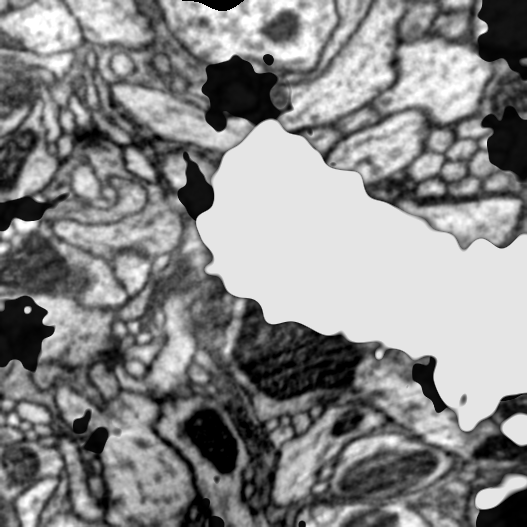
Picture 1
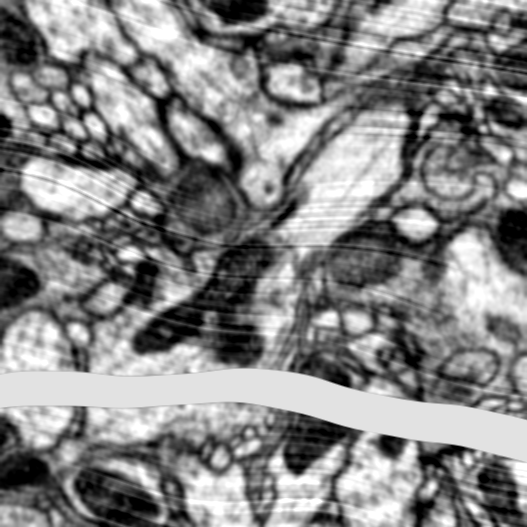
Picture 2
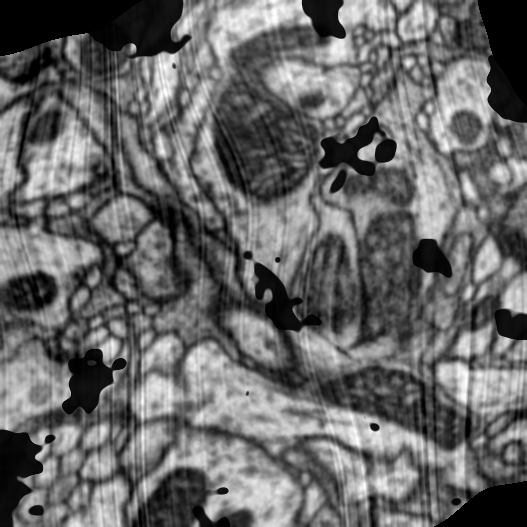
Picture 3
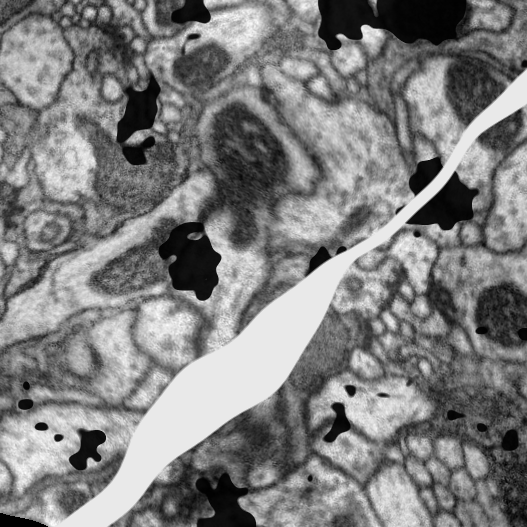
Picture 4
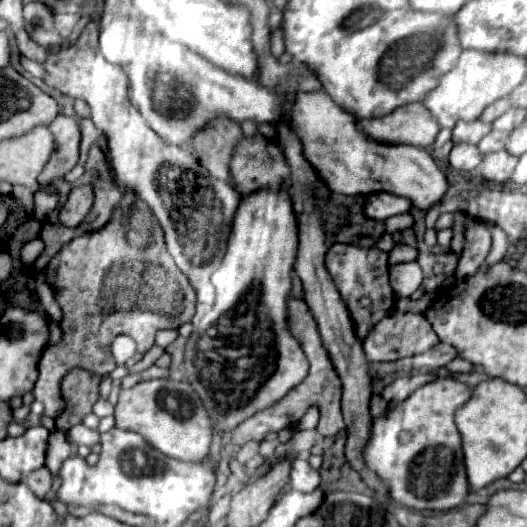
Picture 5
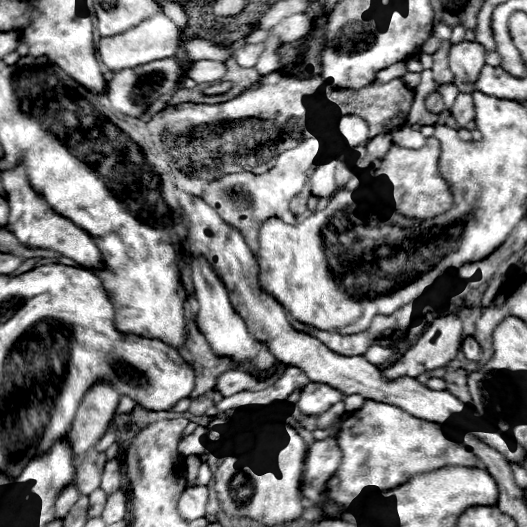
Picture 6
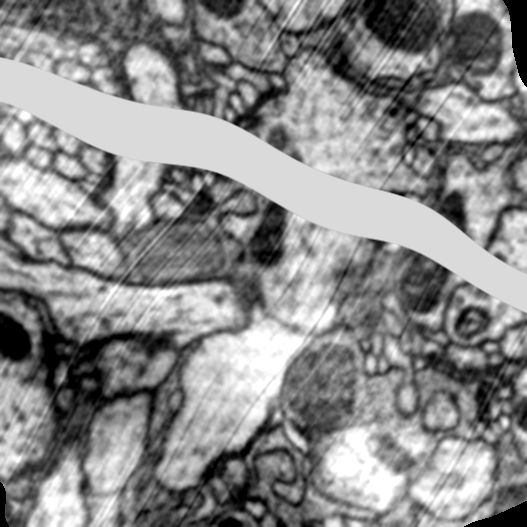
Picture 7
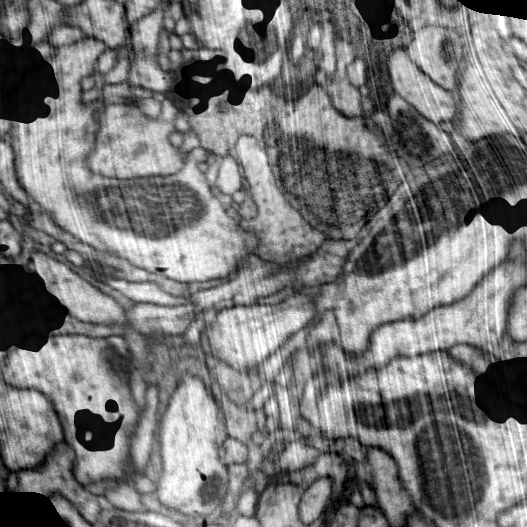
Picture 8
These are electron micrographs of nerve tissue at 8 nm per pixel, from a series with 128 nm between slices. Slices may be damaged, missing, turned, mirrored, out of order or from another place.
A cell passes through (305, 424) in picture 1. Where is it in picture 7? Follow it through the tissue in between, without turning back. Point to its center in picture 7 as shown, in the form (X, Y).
(428, 127)

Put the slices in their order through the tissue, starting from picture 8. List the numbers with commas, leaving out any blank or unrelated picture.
8, 6, 3, 5, 4, 7, 2, 1

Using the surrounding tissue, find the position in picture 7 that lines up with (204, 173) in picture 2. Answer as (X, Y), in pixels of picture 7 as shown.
(155, 267)

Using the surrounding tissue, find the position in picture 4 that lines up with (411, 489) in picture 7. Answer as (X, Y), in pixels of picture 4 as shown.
(36, 96)

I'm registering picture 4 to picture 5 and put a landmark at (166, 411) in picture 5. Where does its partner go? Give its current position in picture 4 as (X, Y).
(186, 62)

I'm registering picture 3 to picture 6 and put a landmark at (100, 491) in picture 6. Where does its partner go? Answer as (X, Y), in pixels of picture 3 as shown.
(75, 464)

